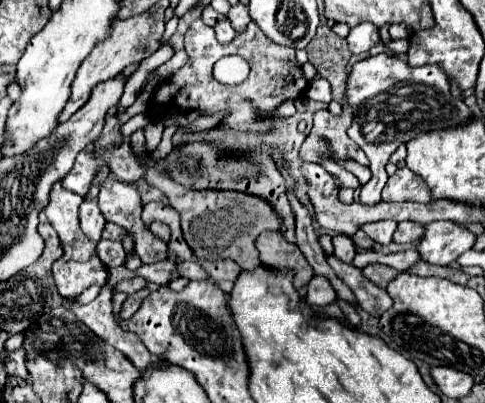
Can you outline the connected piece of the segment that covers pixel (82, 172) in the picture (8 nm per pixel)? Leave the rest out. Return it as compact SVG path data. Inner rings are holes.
M125 137L115 147L105 147L105 149L99 149L97 145L89 143L77 155L73 169L61 179L61 185L67 191L73 191L85 197L91 183L97 179L97 175L101 175L103 169L113 173L119 181L125 181L131 185L145 179L145 167L143 163L133 159L131 139Z

